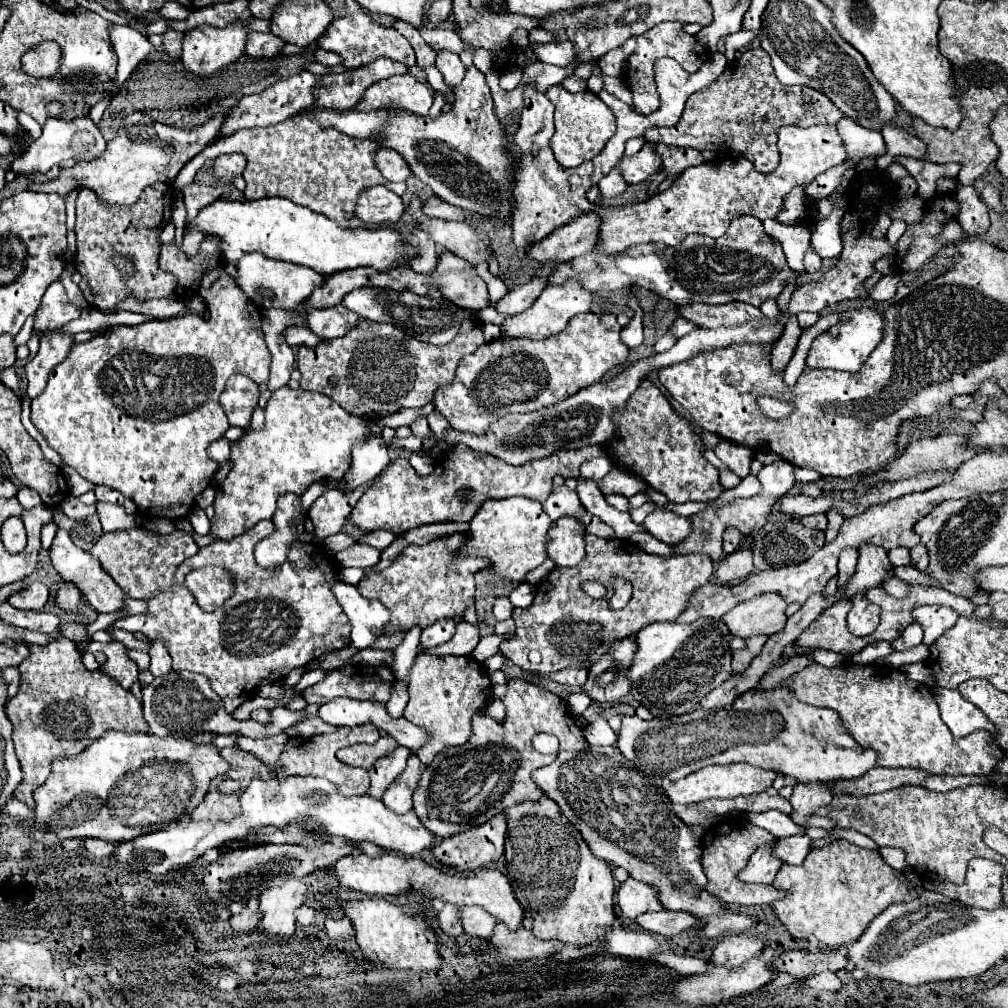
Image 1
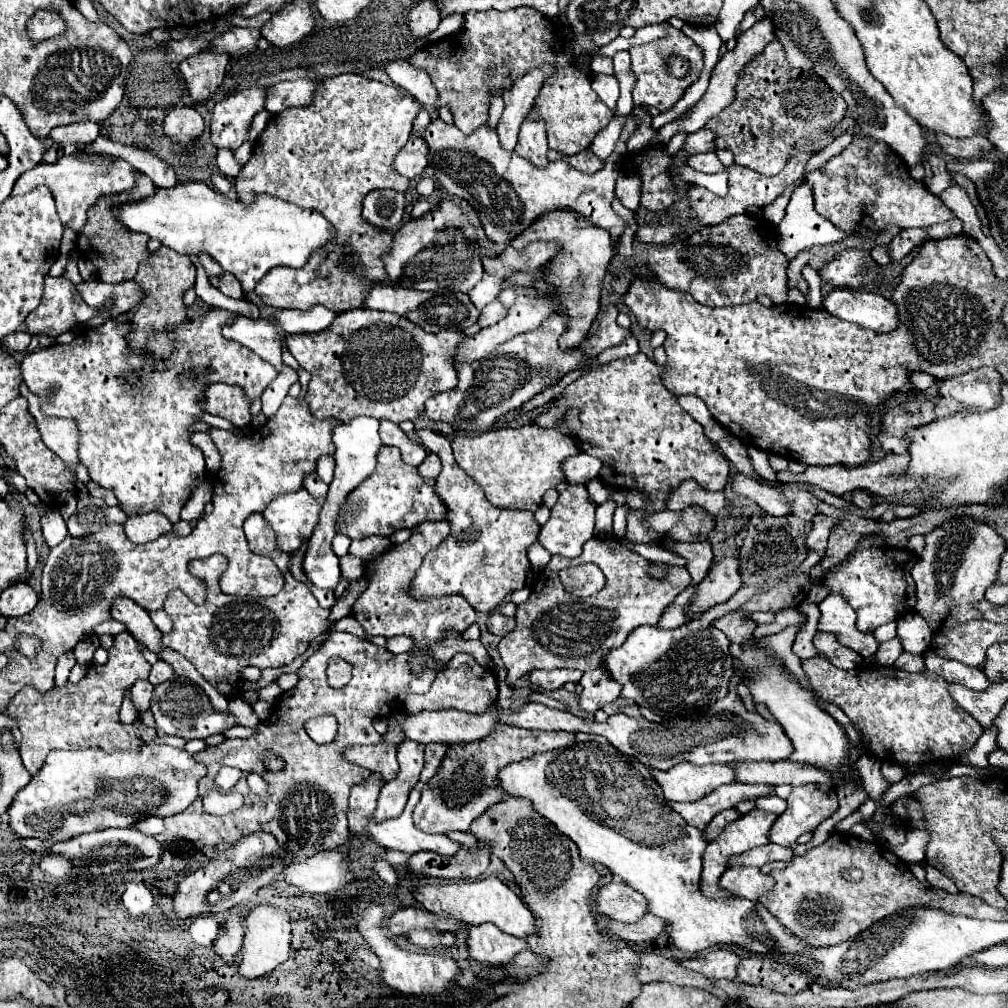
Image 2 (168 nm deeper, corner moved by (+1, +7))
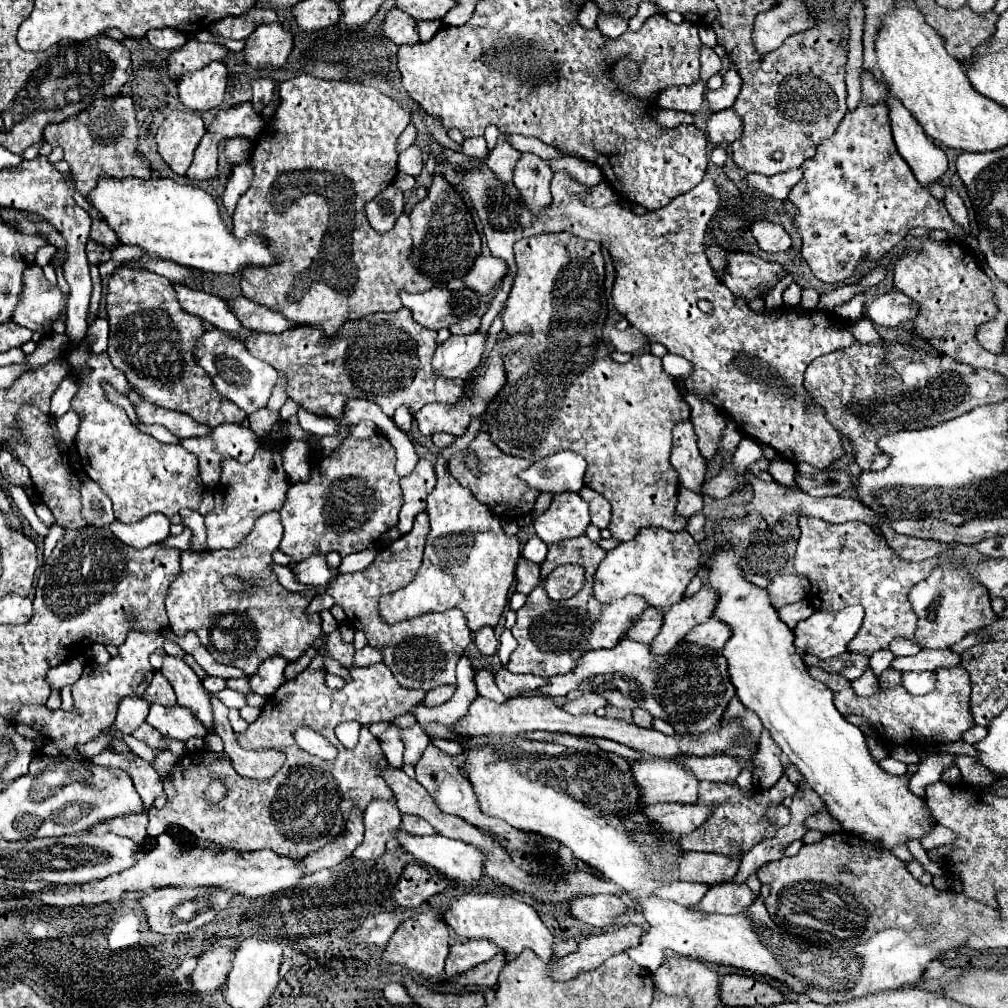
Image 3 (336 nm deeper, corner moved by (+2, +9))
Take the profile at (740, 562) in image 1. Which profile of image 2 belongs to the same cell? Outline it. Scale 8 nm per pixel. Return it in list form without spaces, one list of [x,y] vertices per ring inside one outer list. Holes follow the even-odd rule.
[[[725,558],[717,562],[709,570],[707,578],[697,586],[697,592],[691,598],[691,604],[687,606],[685,622],[691,622],[699,618],[705,610],[727,602],[739,588],[741,588],[741,576],[737,568],[737,558]]]

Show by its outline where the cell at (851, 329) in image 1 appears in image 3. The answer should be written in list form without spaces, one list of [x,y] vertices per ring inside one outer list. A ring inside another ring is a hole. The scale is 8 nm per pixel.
[[[894,290],[870,302],[866,306],[866,314],[878,326],[896,328],[900,322],[912,320],[916,316],[916,304],[906,294]]]

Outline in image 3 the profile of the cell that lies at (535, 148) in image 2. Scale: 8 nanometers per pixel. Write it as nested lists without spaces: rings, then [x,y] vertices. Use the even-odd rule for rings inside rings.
[[[522,152],[516,172],[514,172],[514,184],[524,196],[524,202],[532,210],[542,210],[550,204],[550,180],[552,180],[552,168],[546,160],[532,152]]]

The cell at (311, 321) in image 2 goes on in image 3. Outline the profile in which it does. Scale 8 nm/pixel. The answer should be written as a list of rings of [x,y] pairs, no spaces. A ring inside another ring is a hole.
[[[236,298],[228,306],[232,306],[232,312],[238,316],[244,328],[248,330],[258,330],[258,332],[284,332],[292,328],[292,320],[284,320],[280,312],[264,308],[262,304],[256,304],[248,298]]]

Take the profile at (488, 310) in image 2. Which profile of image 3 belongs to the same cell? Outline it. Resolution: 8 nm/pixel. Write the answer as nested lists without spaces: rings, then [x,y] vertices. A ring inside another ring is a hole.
[[[470,316],[468,320],[462,320],[454,326],[450,326],[450,332],[452,334],[472,334],[480,328],[480,320],[482,320],[482,316]]]

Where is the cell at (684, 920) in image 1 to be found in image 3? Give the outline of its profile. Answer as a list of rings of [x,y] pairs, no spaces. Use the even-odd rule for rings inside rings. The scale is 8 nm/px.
[[[628,924],[618,930],[608,930],[604,934],[586,936],[580,940],[578,952],[562,958],[556,964],[556,968],[552,968],[550,974],[554,980],[570,980],[580,972],[598,968],[610,956],[626,952],[628,948],[640,944],[642,934],[644,934],[644,930],[640,926]]]

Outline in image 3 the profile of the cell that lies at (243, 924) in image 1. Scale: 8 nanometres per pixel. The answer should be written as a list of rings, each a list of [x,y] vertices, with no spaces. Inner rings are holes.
[[[212,946],[208,952],[204,952],[198,960],[196,970],[192,972],[192,984],[200,992],[210,992],[216,988],[222,988],[226,982],[226,976],[230,972],[234,950],[226,946]]]

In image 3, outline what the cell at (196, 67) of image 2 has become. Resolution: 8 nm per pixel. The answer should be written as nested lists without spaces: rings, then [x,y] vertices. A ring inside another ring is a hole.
[[[212,62],[198,72],[186,72],[178,82],[178,94],[184,106],[206,112],[222,104],[226,82],[226,66],[222,62]]]

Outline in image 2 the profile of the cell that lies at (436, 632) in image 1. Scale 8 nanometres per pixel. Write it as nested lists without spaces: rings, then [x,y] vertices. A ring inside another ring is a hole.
[[[393,636],[393,638],[387,638],[385,648],[391,654],[403,654],[403,652],[409,652],[411,650],[411,644],[413,644],[413,640],[407,638],[407,636]]]

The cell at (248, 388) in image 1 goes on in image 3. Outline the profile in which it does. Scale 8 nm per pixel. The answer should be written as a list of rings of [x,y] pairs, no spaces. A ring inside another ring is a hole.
[[[122,266],[110,276],[107,288],[108,354],[112,364],[126,374],[144,400],[168,410],[184,412],[212,428],[224,422],[240,424],[246,418],[236,404],[224,400],[224,396],[212,388],[212,378],[194,364],[192,352],[198,336],[204,334],[204,324],[198,316],[180,308],[168,278],[144,268]]]

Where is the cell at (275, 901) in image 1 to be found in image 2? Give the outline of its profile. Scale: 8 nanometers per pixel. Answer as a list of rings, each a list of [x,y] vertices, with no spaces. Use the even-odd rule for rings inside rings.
[[[265,904],[251,910],[251,914],[245,918],[245,940],[241,948],[239,976],[245,980],[267,976],[271,970],[275,970],[289,958],[289,940],[291,940],[291,926],[287,912],[279,912],[277,908]]]

